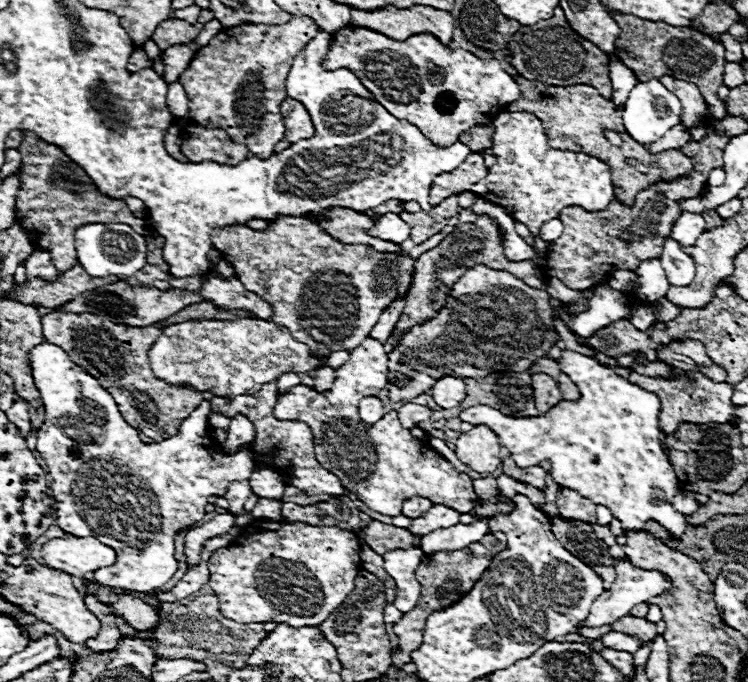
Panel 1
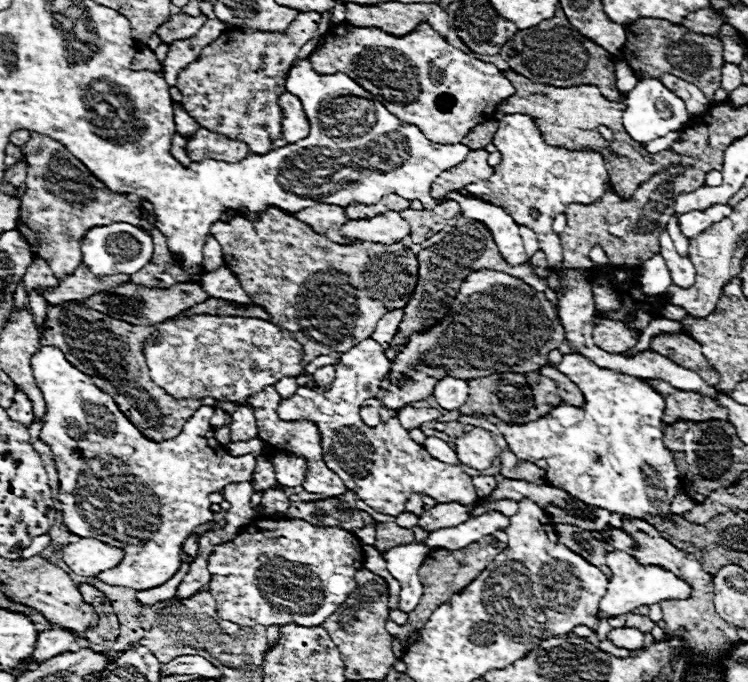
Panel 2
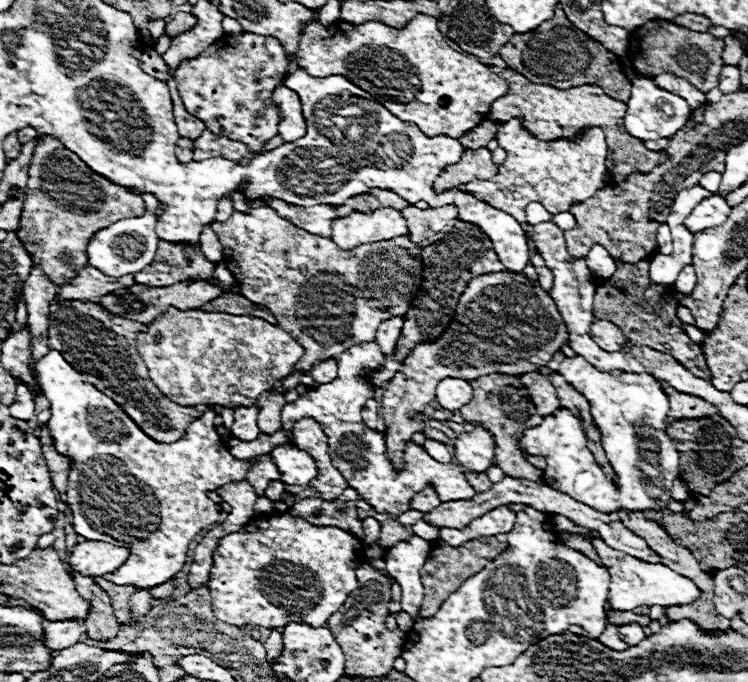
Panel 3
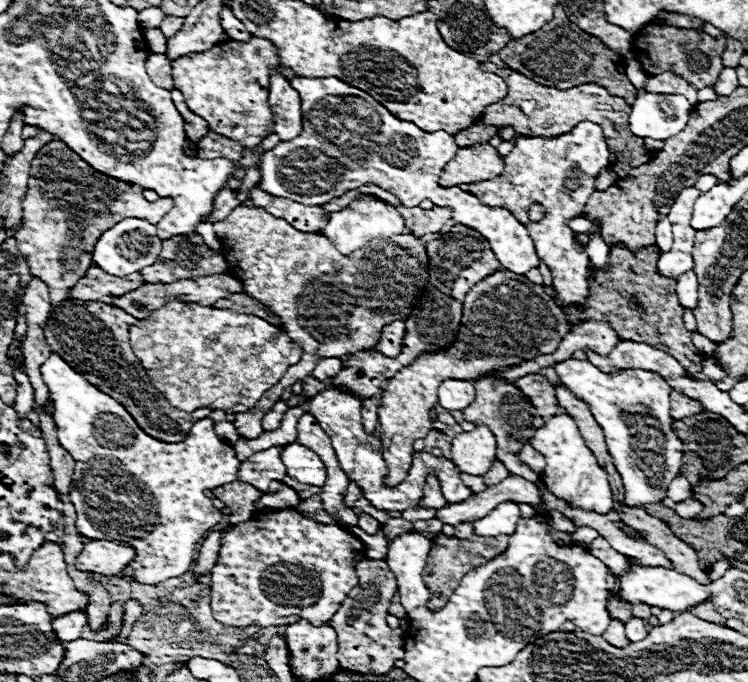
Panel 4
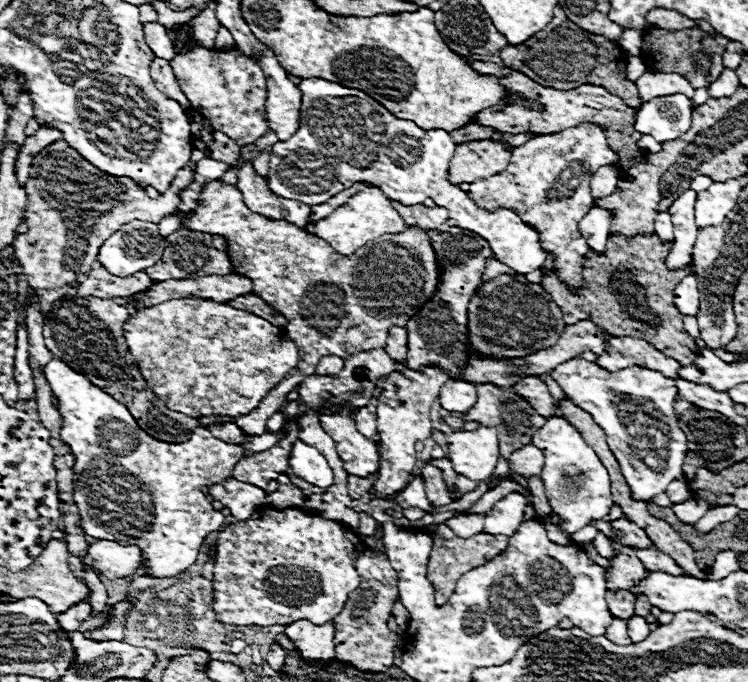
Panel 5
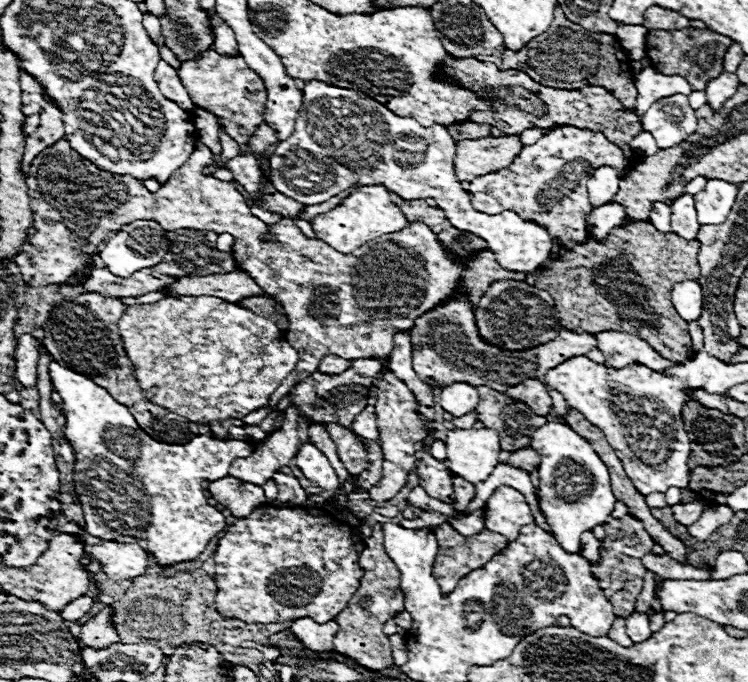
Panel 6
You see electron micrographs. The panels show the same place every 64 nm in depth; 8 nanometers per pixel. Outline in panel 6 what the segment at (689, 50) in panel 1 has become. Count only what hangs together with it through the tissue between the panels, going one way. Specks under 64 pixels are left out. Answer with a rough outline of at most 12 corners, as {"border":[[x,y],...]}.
{"border":[[698,28],[648,30],[646,58],[704,90],[732,38]]}

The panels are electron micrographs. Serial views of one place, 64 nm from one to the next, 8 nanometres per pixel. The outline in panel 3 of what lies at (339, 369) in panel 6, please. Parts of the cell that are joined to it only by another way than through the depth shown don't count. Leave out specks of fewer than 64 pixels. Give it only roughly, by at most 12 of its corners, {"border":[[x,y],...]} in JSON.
{"border":[[334,358],[318,362],[310,372],[316,384],[332,382],[338,376]]}

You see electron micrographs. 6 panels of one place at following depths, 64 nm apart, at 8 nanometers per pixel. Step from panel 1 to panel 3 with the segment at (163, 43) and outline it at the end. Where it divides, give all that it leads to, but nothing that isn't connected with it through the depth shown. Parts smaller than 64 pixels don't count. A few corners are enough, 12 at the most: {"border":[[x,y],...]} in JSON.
{"border":[[180,12],[166,24],[166,32],[176,34],[190,30],[196,20]]}

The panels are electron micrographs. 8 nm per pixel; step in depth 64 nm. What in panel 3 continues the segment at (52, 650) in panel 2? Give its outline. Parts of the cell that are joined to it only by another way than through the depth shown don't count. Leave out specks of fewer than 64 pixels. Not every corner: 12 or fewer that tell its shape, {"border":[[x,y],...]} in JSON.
{"border":[[48,622],[46,646],[64,650],[78,642],[82,622]]}

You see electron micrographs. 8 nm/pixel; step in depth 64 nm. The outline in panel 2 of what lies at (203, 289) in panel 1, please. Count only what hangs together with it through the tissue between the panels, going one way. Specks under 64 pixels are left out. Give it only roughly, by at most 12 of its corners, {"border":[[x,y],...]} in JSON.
{"border":[[224,264],[200,282],[212,298],[252,304]]}

